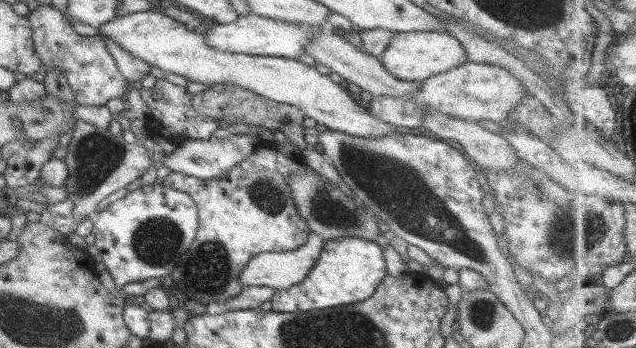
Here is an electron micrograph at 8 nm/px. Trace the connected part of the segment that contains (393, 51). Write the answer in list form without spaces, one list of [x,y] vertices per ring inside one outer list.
[[[445,31],[395,32],[378,59],[383,69],[397,79],[419,83],[428,77],[465,63],[466,53],[460,41]]]

